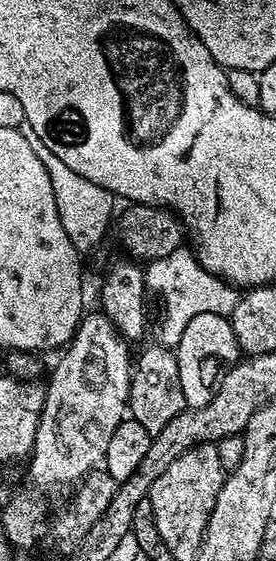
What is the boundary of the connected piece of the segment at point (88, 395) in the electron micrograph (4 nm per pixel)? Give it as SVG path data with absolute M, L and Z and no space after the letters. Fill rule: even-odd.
M97 313L97 315L87 314L83 318L82 322L78 324L78 332L74 334L73 339L70 340L68 346L65 348L62 360L58 363L58 368L54 371L54 380L50 383L49 387L44 393L44 402L42 405L42 417L40 419L40 425L36 431L36 441L34 442L34 449L28 456L28 464L30 463L30 483L38 491L54 491L57 487L66 487L71 485L77 485L95 470L105 460L106 450L108 449L108 443L112 439L112 435L116 433L117 427L120 426L122 421L127 418L128 408L130 405L130 380L132 378L132 355L130 359L131 344L122 338L121 333L117 331L116 325L103 313Z

